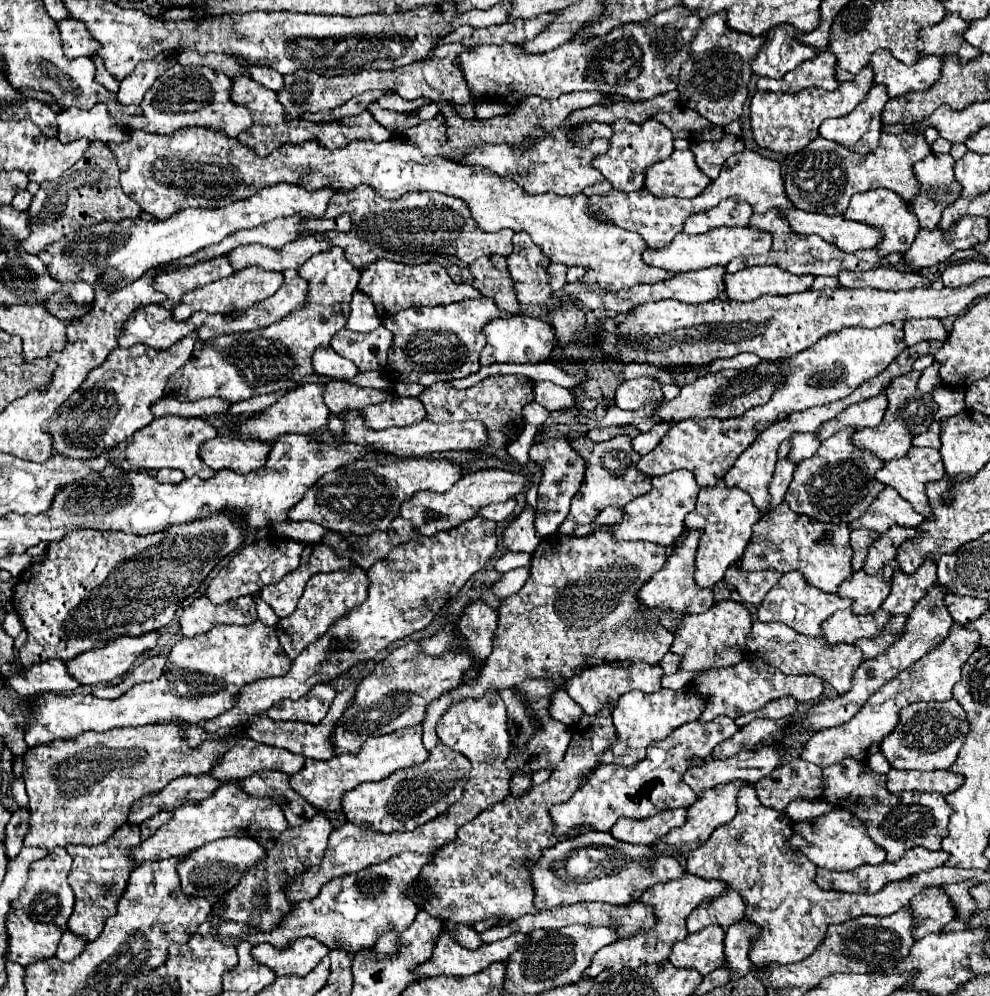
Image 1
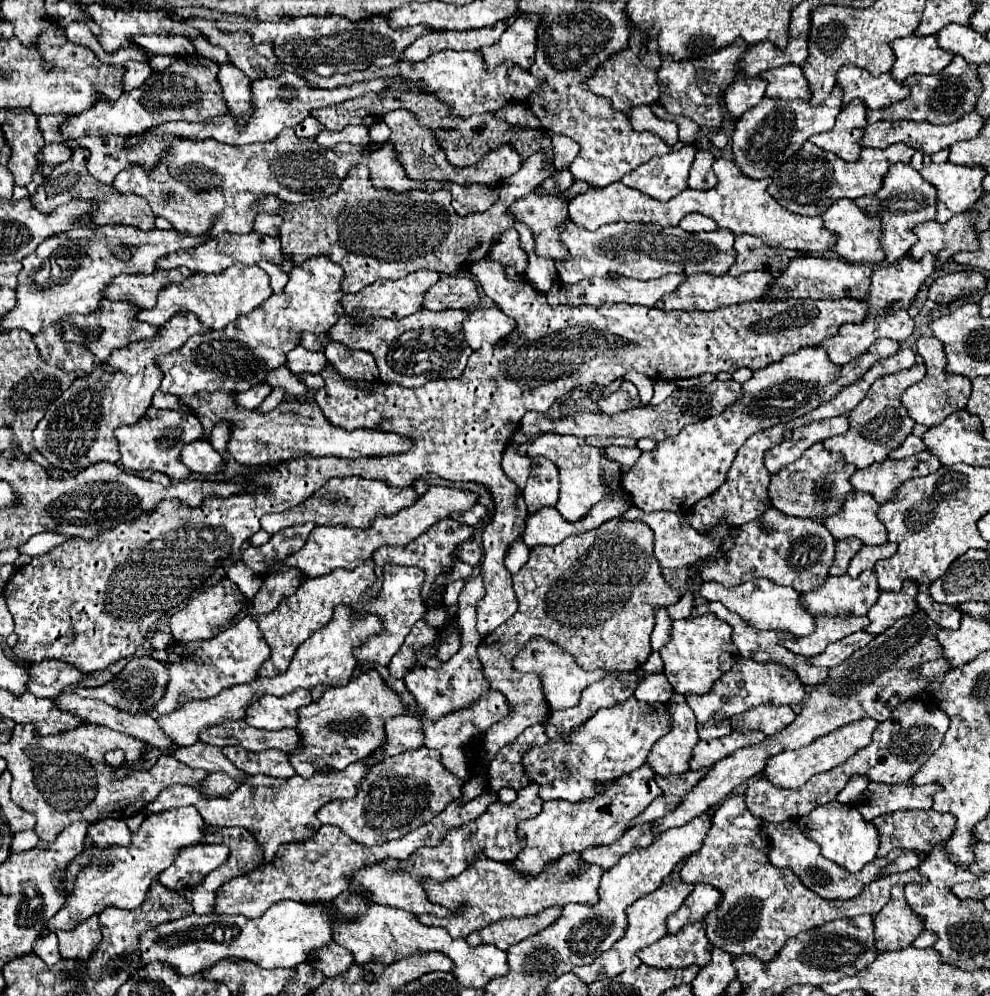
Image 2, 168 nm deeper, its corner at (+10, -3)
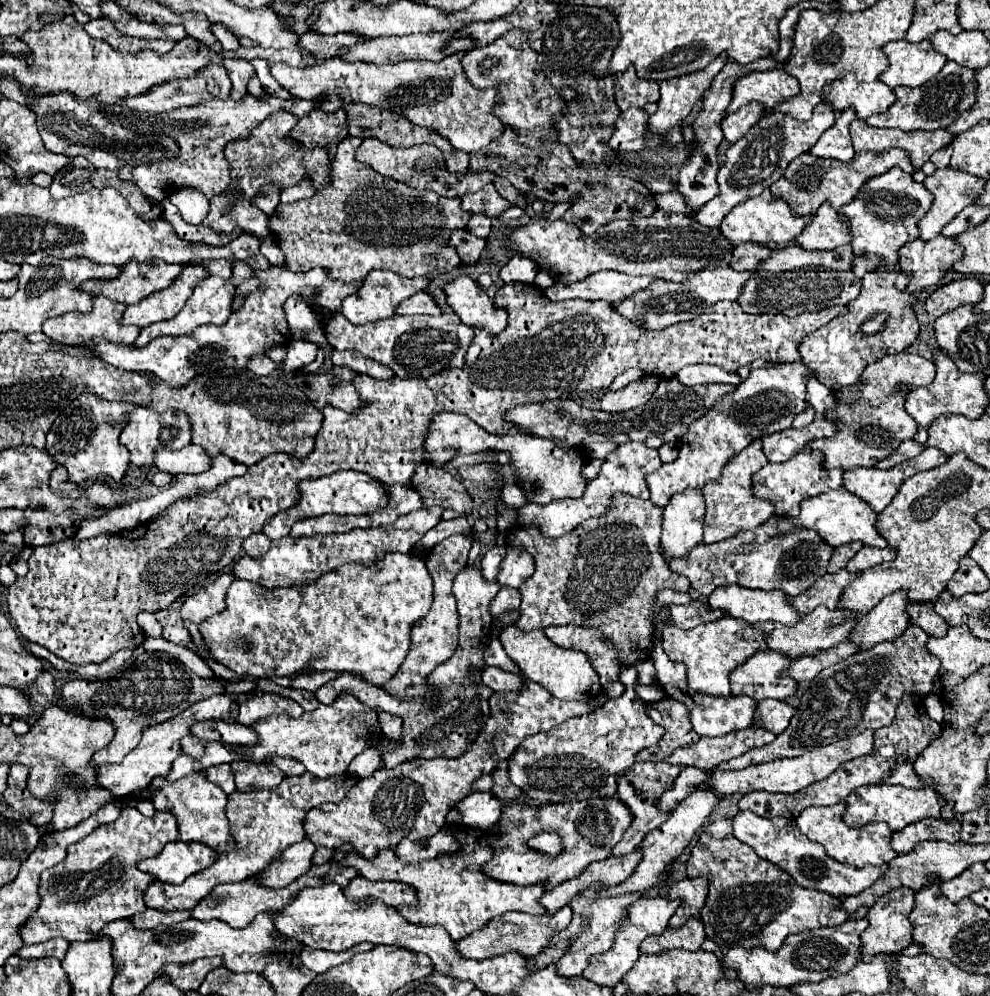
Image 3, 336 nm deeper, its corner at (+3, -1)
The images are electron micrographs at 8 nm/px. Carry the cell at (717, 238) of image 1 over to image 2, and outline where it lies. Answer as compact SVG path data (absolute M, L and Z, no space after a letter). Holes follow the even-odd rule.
M570 221L562 233L562 241L570 249L572 259L556 261L556 269L558 277L570 285L586 277L604 277L606 273L632 279L658 279L668 273L726 275L736 259L734 235L722 229L712 233L686 233L680 227L664 229L644 223L612 223L596 231L586 231Z

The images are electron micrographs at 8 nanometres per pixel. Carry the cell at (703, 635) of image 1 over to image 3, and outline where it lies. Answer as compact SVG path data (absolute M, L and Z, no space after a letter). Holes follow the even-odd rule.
M721 617L717 621L703 623L691 631L683 631L679 627L667 627L663 631L663 651L671 657L671 661L683 661L687 665L689 689L707 695L727 697L731 695L729 673L737 665L747 661L747 657L767 647L765 639L761 637L763 633L759 633L759 629L751 627L749 623L743 623L733 617Z

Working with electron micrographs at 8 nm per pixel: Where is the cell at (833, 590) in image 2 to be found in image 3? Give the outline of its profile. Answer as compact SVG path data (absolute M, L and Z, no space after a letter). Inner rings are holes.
M841 569L835 575L825 573L819 581L815 581L815 585L811 589L807 589L807 593L801 593L799 597L791 599L791 605L797 609L799 615L807 615L811 613L817 605L825 605L827 609L835 609L839 605L839 597L843 593L843 589L855 579L857 575L853 575L847 569Z

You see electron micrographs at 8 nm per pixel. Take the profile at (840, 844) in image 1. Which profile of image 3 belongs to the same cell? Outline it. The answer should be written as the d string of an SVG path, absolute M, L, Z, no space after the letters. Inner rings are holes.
M845 803L831 805L831 807L811 807L803 809L803 813L795 819L799 831L807 835L811 841L817 841L825 847L827 855L833 857L839 863L863 867L863 865L883 865L897 857L897 853L891 849L891 829L883 823L871 823L861 829L849 829L841 815L843 815Z

